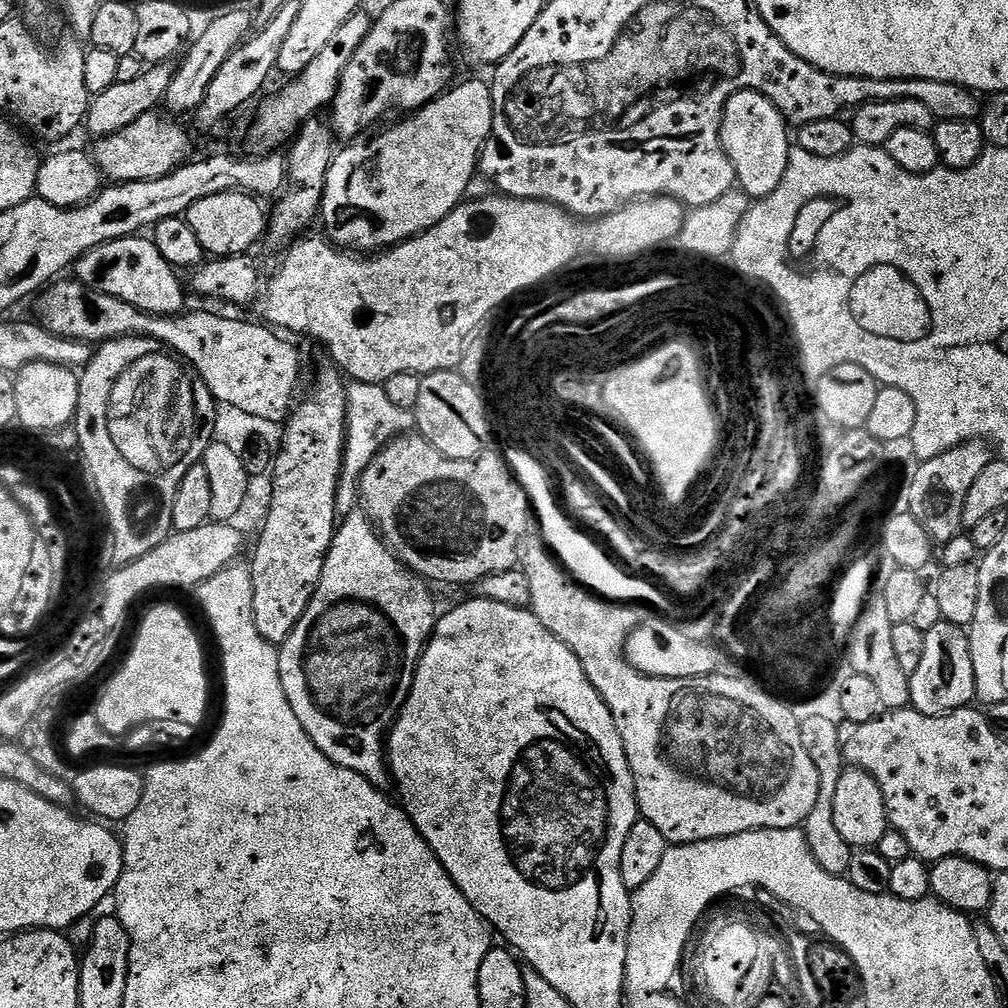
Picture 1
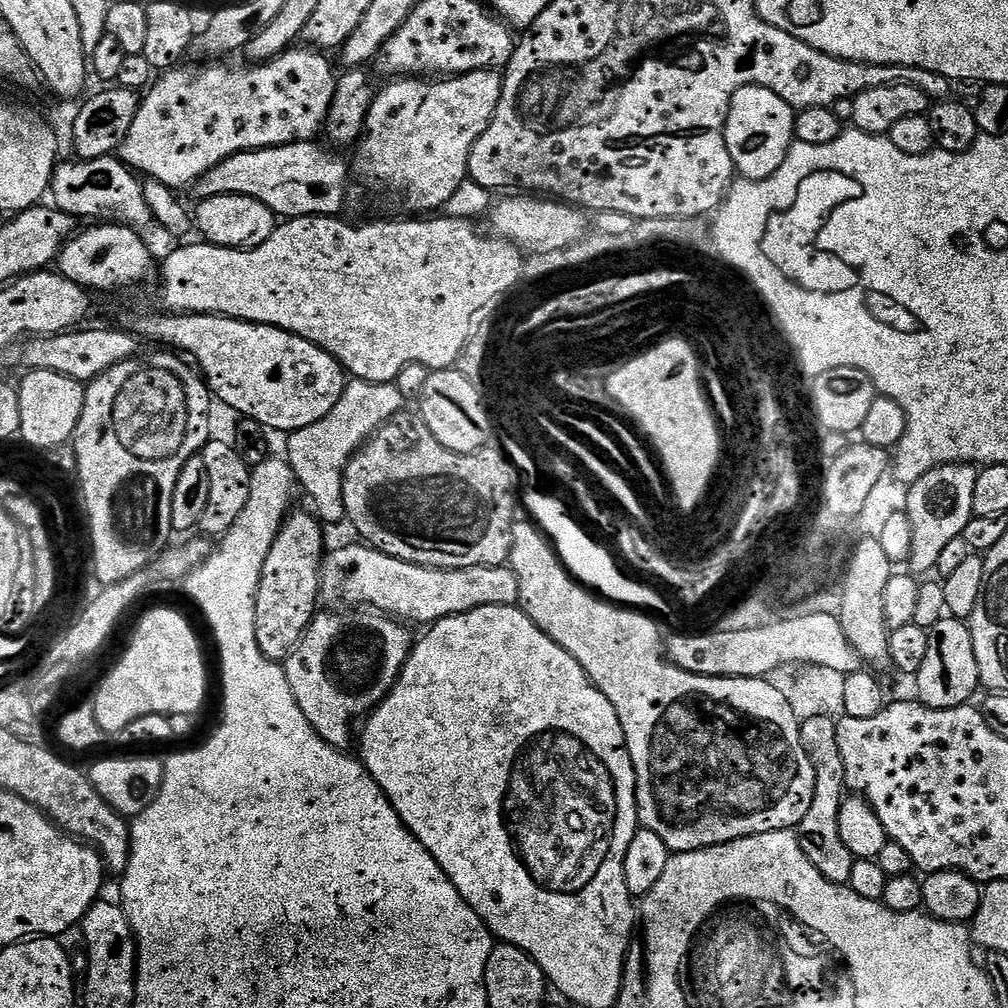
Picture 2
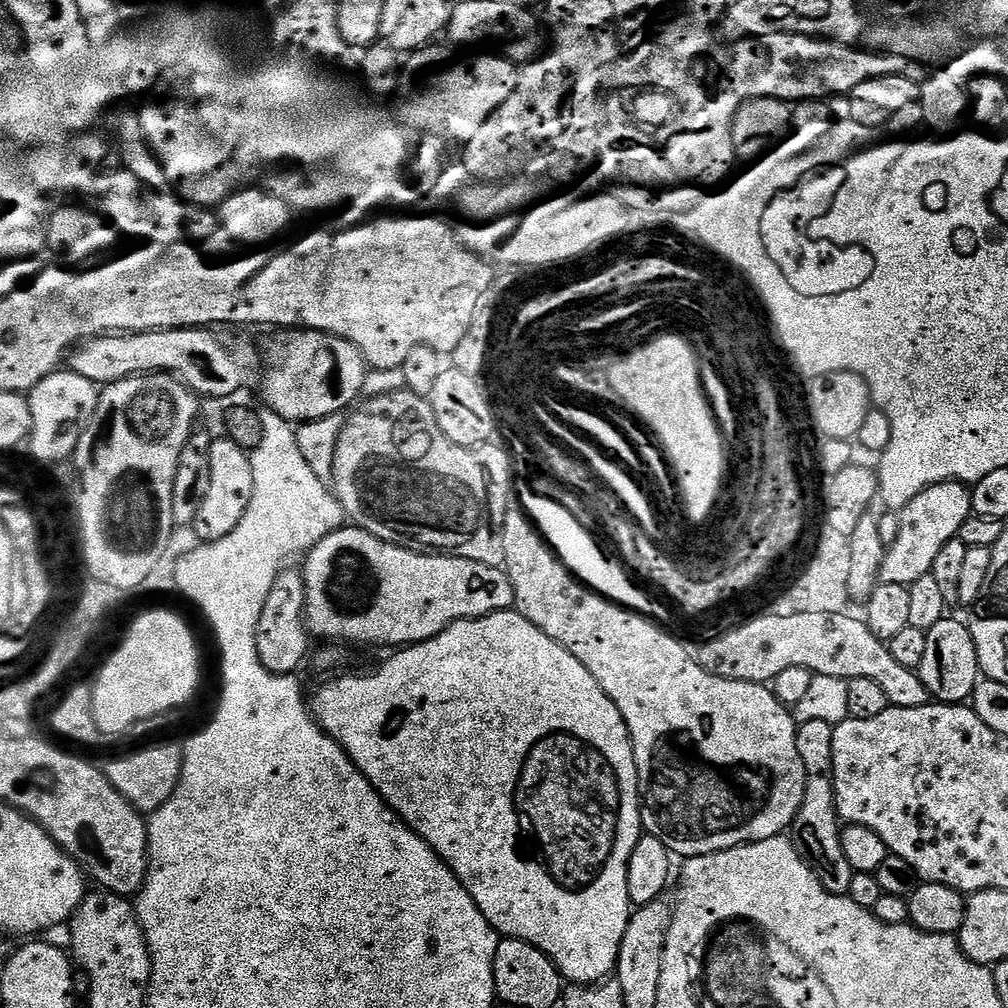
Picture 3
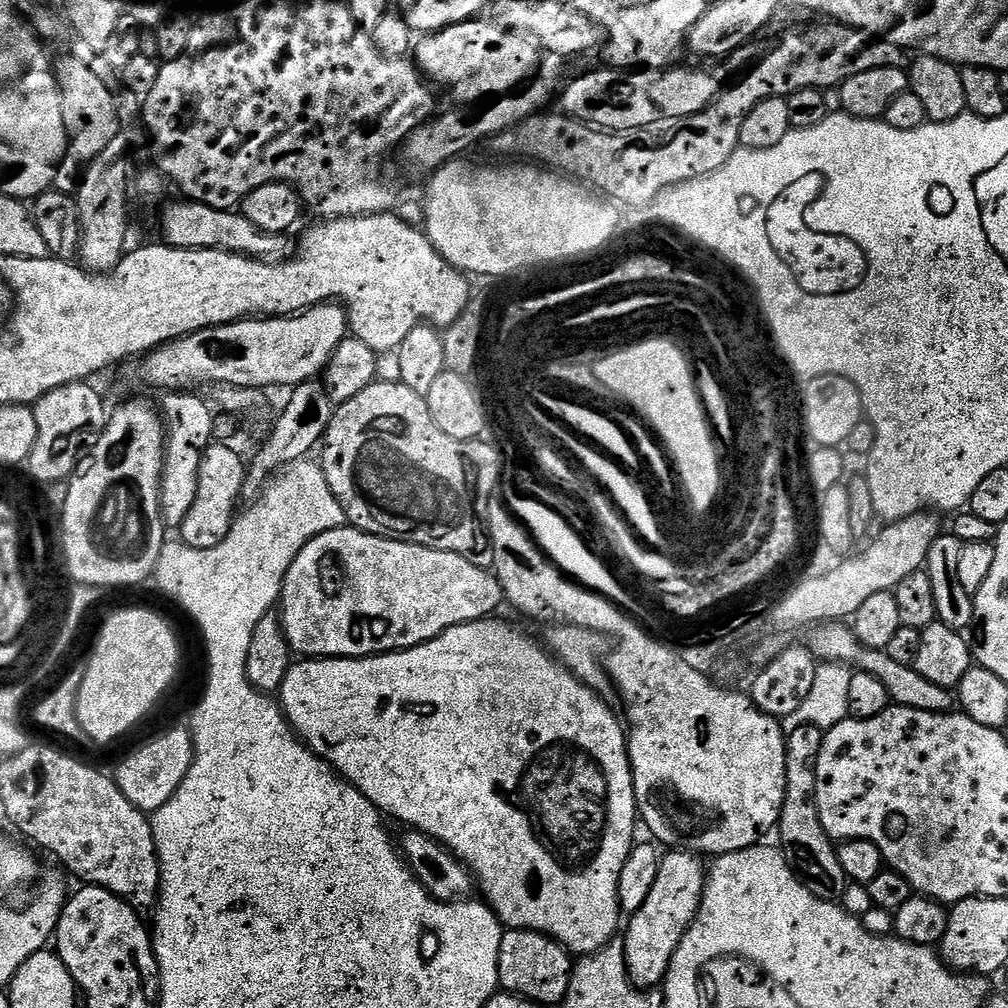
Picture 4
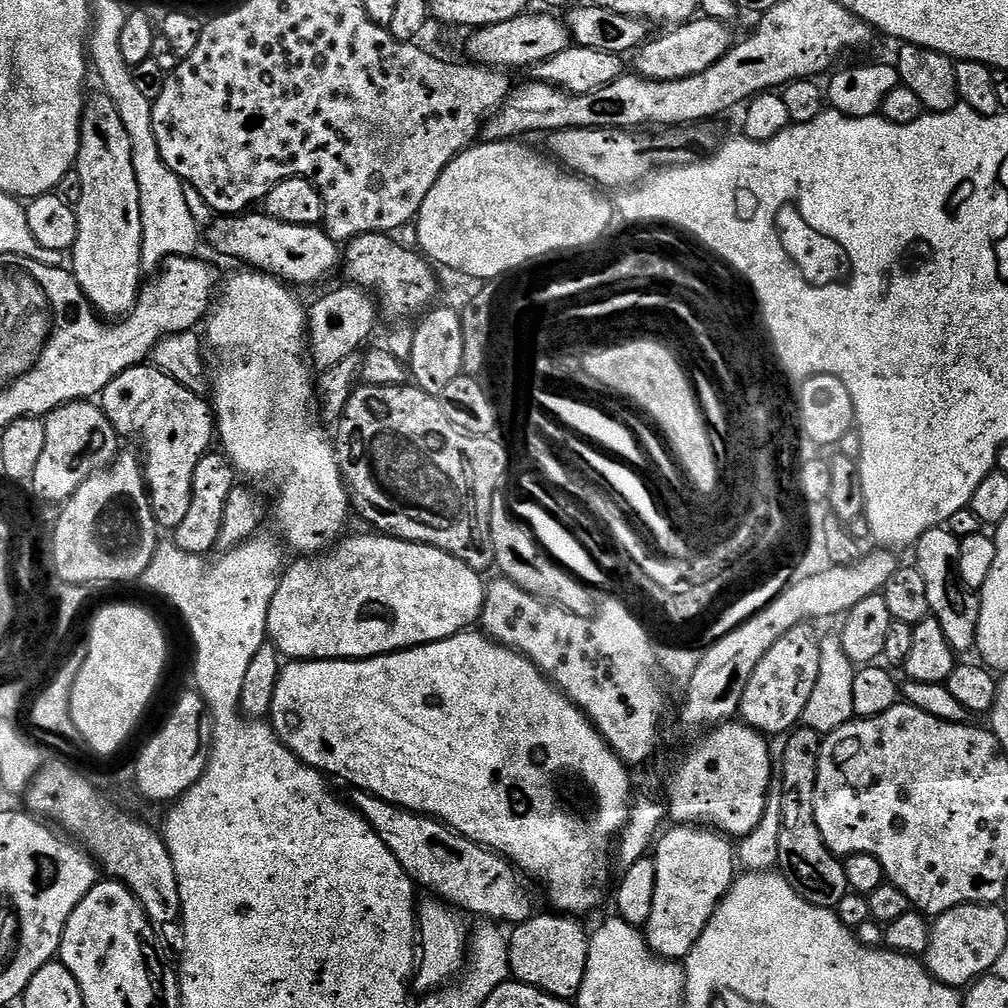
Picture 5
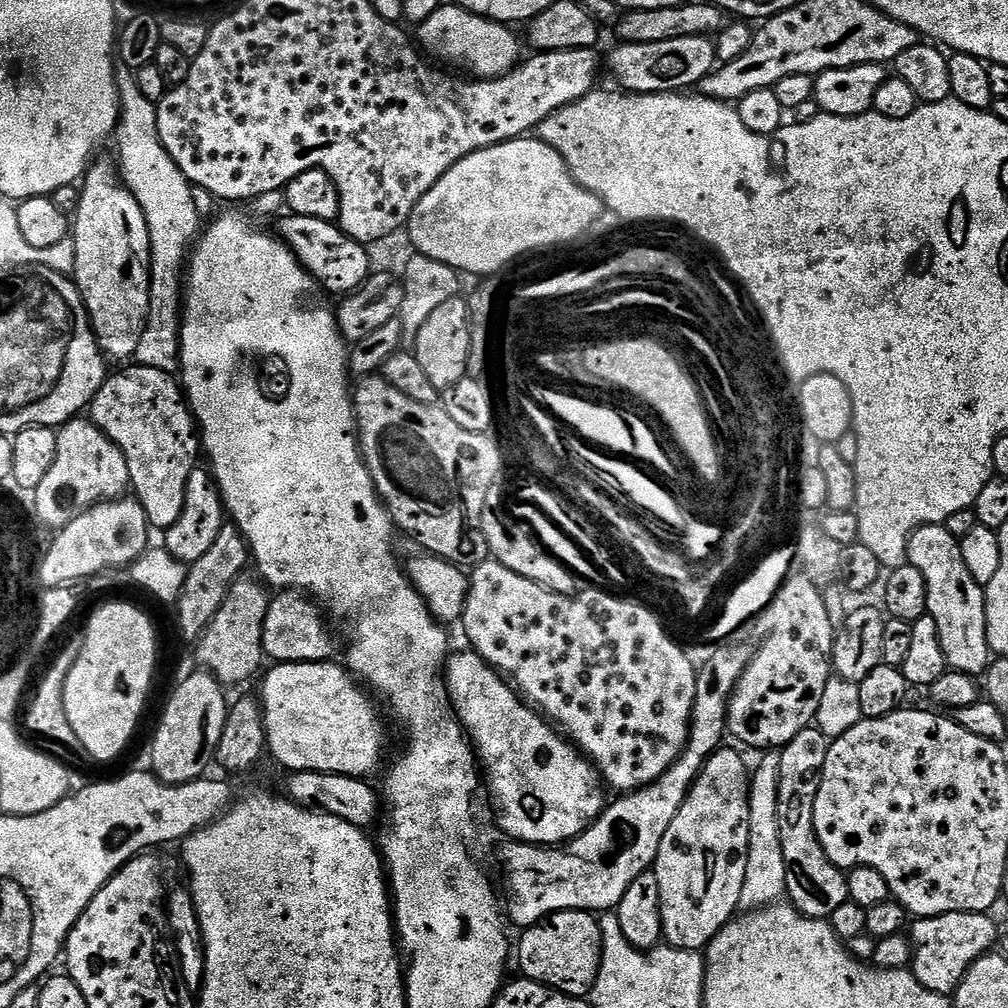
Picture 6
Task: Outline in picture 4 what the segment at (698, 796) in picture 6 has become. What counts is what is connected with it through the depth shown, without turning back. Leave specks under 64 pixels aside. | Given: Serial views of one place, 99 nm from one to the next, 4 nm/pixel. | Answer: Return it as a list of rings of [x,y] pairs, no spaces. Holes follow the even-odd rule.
[[[672,850],[661,859],[660,873],[654,878],[654,886],[650,889],[650,895],[638,911],[631,913],[628,924],[628,933],[622,937],[624,953],[626,954],[626,966],[628,976],[632,979],[632,985],[641,990],[656,990],[664,983],[668,974],[668,967],[674,958],[674,950],[678,950],[678,942],[690,930],[694,918],[700,913],[700,903],[704,897],[704,886],[706,883],[706,864],[695,852],[683,850]]]

